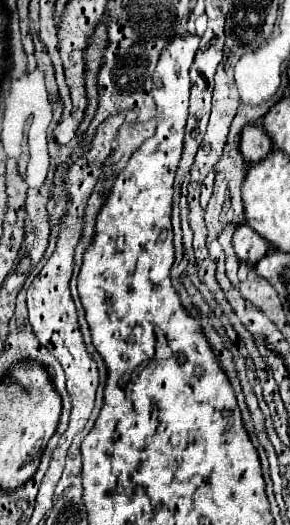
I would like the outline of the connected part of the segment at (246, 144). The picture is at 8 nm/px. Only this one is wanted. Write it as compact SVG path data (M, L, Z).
M247 125L247 129L243 129L243 133L241 133L239 149L241 149L245 163L253 165L257 161L263 161L273 151L273 145L261 125L253 125L253 127Z

